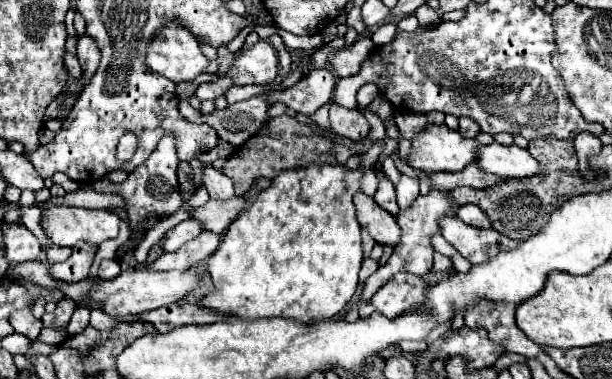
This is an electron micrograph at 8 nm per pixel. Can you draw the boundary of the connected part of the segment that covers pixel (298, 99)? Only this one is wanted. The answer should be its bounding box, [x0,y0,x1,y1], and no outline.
[268,67,336,115]

